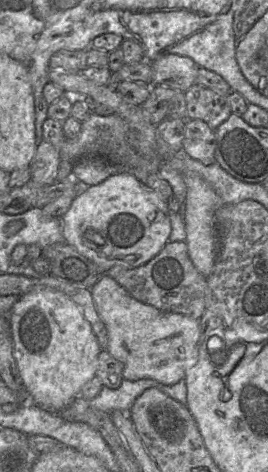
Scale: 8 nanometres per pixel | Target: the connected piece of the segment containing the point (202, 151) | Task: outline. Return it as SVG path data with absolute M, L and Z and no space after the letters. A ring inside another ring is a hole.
M186 119L182 150L192 159L209 165L215 162L215 130L199 119Z

